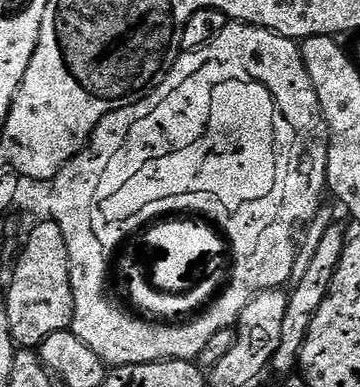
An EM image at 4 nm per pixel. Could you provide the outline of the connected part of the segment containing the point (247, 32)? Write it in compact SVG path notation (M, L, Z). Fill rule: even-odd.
M231 21L224 28L224 32L220 32L220 36L216 36L210 41L207 46L200 48L199 50L188 50L179 53L178 59L174 62L174 67L171 68L169 76L156 87L152 94L149 94L144 100L140 100L135 104L135 106L125 106L119 110L114 110L108 116L104 116L104 120L100 120L100 124L94 129L94 133L91 134L89 142L82 147L82 150L74 159L68 163L67 166L62 167L62 171L52 179L51 185L51 204L49 210L49 217L56 225L60 228L60 232L64 232L64 244L68 244L68 256L70 257L70 279L72 280L72 292L74 293L74 324L73 331L76 336L80 336L80 340L84 340L84 344L88 344L88 348L92 348L92 352L96 352L96 356L100 356L100 360L104 360L107 367L113 368L115 366L131 366L132 364L148 364L149 362L170 362L172 359L180 360L185 362L187 360L197 359L198 353L204 348L204 344L208 344L208 340L212 340L212 336L216 336L216 332L221 330L229 330L238 321L238 317L241 316L241 310L247 305L252 299L257 296L262 291L277 291L279 288L285 287L285 282L289 283L291 279L295 277L296 266L294 270L294 229L297 226L302 226L305 222L310 222L318 214L318 209L322 206L322 193L325 195L327 193L328 187L326 184L326 143L328 141L328 135L326 132L326 123L322 120L322 109L318 107L318 97L316 92L312 88L312 80L308 76L306 71L306 65L302 59L302 51L300 49L299 43L292 38L285 38L283 34L277 34L274 30L265 30L259 26L247 26L245 22ZM190 190L190 200L210 200L210 215L212 215L212 220L208 225L212 228L212 232L216 232L217 237L226 238L226 245L224 248L227 253L231 254L230 260L230 273L234 275L233 287L229 289L229 293L225 294L215 305L213 305L210 314L206 315L206 318L201 318L200 320L195 320L191 325L183 326L168 326L161 327L157 326L143 326L139 320L135 317L130 316L128 312L118 313L118 310L114 310L114 305L110 303L110 295L108 293L108 256L111 255L112 251L116 248L116 244L120 244L120 239L126 234L126 231L130 230L131 227L137 226L138 222L142 222L143 219L148 218L148 214L154 214L156 212L156 200L182 200L184 192Z

